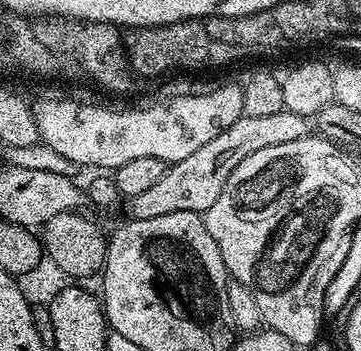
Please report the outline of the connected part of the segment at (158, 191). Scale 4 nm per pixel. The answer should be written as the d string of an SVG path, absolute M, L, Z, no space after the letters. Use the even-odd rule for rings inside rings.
M284 109L272 116L241 117L220 136L208 140L201 148L196 148L192 156L184 156L184 160L167 165L164 176L152 184L140 196L129 199L129 217L133 220L152 220L152 216L168 216L168 212L192 212L202 214L212 204L216 204L216 196L224 188L228 176L232 176L232 168L244 160L244 156L252 156L252 152L260 152L260 148L272 148L272 144L289 144L291 140L300 140L311 133L312 126L307 115L297 114Z

